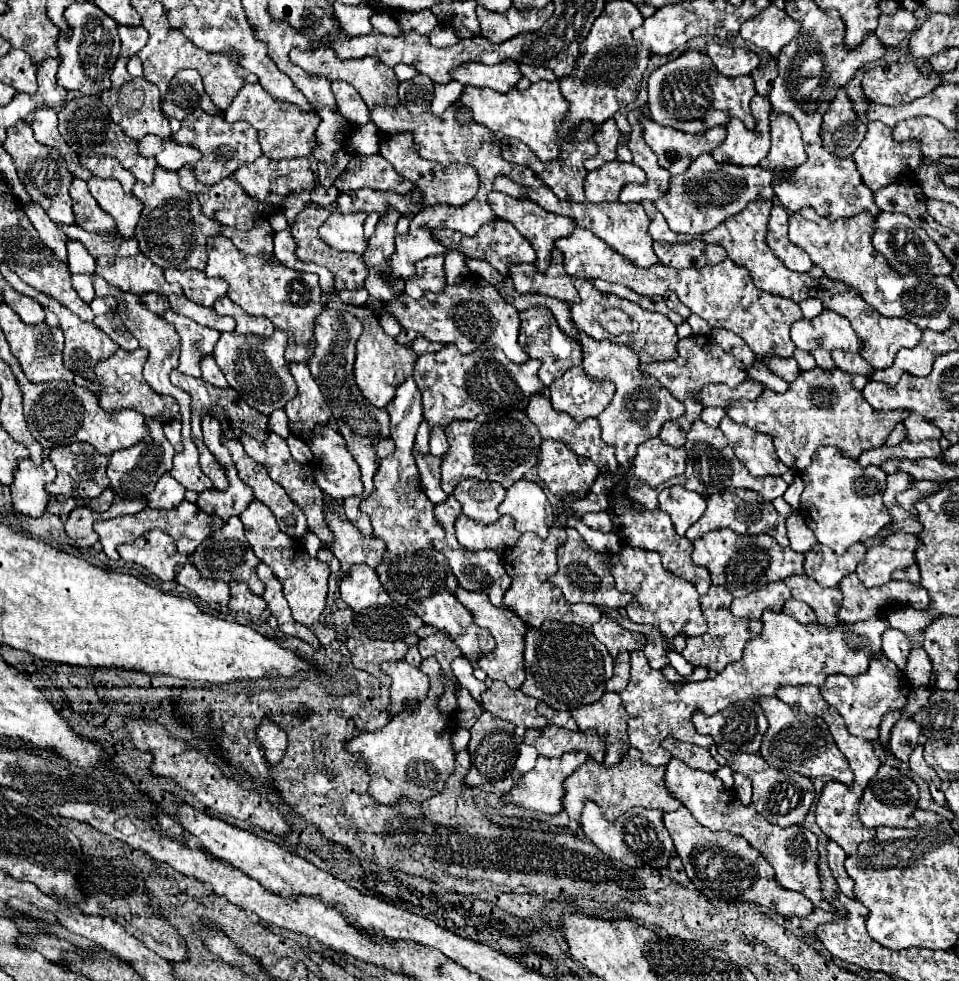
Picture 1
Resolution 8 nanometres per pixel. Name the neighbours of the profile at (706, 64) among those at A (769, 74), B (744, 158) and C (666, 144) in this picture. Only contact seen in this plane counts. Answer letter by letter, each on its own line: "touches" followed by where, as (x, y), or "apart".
A: touches (754, 83)
B: touches (743, 122)
C: touches (683, 130)

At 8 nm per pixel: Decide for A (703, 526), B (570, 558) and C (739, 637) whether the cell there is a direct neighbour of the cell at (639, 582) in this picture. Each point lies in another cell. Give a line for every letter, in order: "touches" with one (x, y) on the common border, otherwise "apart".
A: apart
B: touches (615, 584)
C: touches (704, 618)

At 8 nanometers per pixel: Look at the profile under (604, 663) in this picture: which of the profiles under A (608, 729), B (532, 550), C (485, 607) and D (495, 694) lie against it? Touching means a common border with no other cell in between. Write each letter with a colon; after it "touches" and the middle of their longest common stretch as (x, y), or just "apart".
A: touches (588, 703)
B: touches (562, 622)
C: touches (524, 657)
D: touches (528, 695)

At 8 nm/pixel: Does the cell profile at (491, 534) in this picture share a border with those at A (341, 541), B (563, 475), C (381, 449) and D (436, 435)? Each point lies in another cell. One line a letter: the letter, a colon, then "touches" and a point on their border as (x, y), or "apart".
A: apart
B: apart
C: apart
D: apart

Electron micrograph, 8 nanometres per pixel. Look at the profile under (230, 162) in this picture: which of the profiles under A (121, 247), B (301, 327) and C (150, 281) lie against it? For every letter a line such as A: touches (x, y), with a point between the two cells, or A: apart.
A: apart
B: apart
C: apart

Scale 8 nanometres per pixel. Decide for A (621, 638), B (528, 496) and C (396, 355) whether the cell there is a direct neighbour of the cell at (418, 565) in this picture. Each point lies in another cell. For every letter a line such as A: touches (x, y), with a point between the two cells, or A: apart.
A: apart
B: apart
C: touches (396, 389)

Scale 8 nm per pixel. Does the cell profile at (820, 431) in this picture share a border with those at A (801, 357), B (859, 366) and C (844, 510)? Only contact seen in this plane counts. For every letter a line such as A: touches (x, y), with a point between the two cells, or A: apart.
A: touches (808, 369)
B: touches (844, 371)
C: touches (823, 446)

